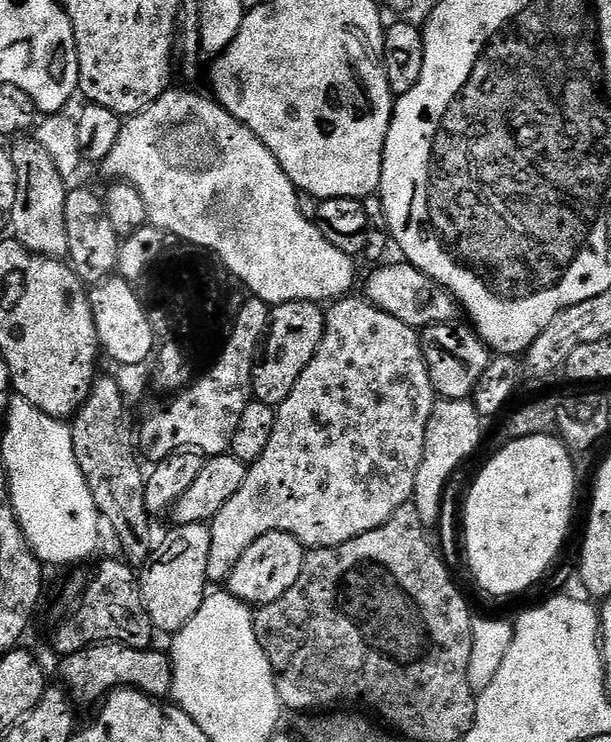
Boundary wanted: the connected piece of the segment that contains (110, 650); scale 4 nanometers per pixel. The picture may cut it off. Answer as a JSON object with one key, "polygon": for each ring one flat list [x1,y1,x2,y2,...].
{"polygon":[[94,644,59,661,63,687,77,705,95,705,121,686,135,688,137,692,153,698,167,697,172,691,172,662,167,651,156,651,131,648,125,644]]}

